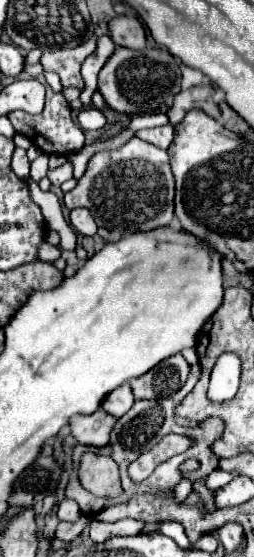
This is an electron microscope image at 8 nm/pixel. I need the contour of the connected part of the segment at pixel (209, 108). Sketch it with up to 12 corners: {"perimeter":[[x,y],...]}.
{"perimeter":[[193,86],[175,96],[167,112],[179,124],[189,110],[219,118],[213,86]]}

